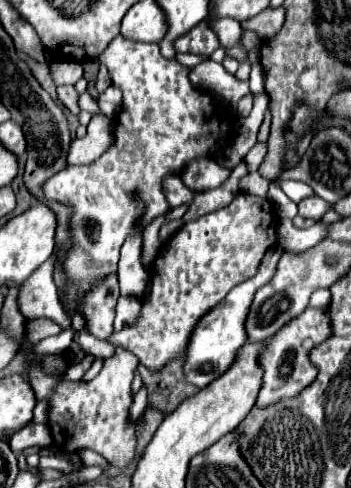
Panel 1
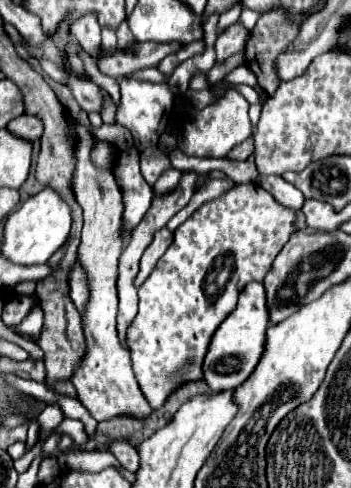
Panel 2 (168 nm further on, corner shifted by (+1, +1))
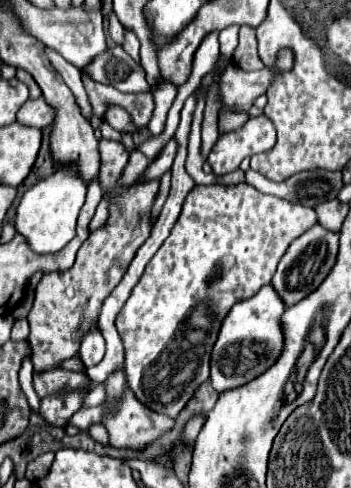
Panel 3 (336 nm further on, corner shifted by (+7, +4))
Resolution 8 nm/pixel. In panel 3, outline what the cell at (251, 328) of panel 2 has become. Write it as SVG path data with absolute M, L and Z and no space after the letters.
M271 285L261 287L253 297L237 301L221 325L221 333L211 351L211 383L221 393L245 385L253 377L265 373L273 365L277 353L281 353L281 313L285 311L283 301L277 297Z

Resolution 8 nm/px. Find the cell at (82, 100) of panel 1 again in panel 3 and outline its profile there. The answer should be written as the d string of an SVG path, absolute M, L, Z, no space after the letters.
M113 47L105 51L101 57L93 59L83 71L87 71L97 81L111 83L115 89L123 93L151 91L151 85L145 79L143 67L135 63L133 57L123 51L123 47Z

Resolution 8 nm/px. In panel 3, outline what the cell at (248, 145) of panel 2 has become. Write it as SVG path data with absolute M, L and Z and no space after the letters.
M259 115L247 121L247 125L243 125L237 133L219 137L207 161L211 163L215 175L225 175L235 171L245 157L263 153L273 145L275 145L275 127L265 115Z

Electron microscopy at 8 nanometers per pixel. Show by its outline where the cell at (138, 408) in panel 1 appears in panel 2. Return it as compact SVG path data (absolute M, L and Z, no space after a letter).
M125 440L113 444L111 446L111 452L125 466L125 470L129 470L129 472L137 472L139 470L139 452L131 444L127 444Z

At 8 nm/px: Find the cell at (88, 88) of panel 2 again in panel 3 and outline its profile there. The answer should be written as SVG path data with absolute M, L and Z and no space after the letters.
M107 105L107 111L105 111L105 117L103 117L115 131L135 131L133 123L131 123L131 117L127 115L127 111L119 105Z

